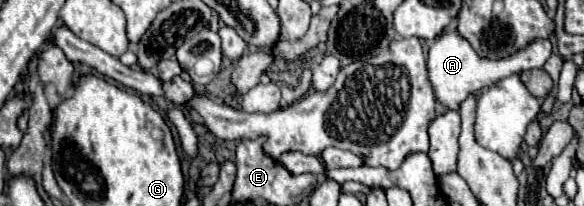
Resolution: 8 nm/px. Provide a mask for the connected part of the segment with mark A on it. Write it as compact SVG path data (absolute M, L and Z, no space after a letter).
M448 29L444 31L428 49L428 81L434 89L434 97L436 101L446 107L446 109L460 109L462 101L468 95L476 95L478 91L490 87L494 81L508 77L512 73L520 73L520 71L528 71L534 67L542 67L546 63L546 59L552 53L552 45L548 39L540 39L540 41L530 41L524 49L516 51L510 57L504 59L488 59L488 57L480 57L472 45L460 37L460 33L456 33L456 29Z

